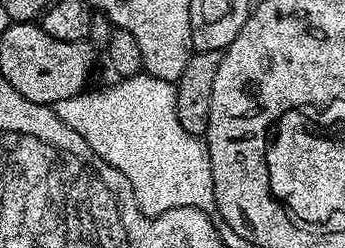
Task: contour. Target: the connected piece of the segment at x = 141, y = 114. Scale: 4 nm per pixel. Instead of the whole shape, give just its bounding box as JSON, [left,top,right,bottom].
[53,72,215,218]

